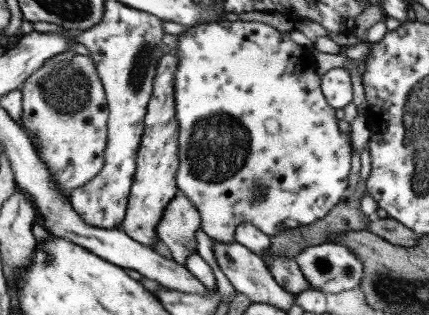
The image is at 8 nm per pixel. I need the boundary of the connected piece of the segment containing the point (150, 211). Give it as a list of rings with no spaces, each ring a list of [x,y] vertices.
[[[173,53],[163,55],[155,69],[150,94],[143,117],[143,132],[135,157],[135,172],[125,214],[120,226],[130,239],[153,248],[157,240],[156,224],[168,202],[175,196],[175,173],[178,167],[177,121],[174,117],[173,81],[178,58]]]

